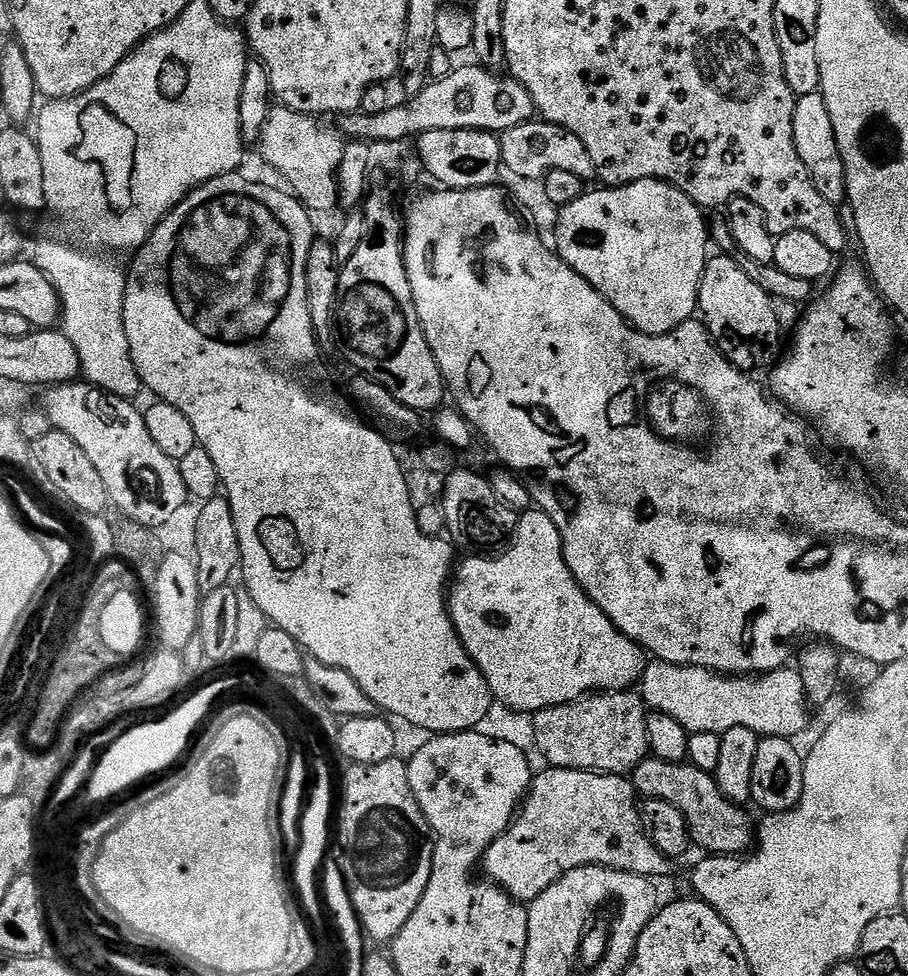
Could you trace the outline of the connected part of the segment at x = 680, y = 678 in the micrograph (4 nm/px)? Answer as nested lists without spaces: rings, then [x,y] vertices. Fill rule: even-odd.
[[[653,659],[645,663],[644,675],[638,681],[638,693],[651,711],[670,714],[670,718],[679,722],[689,734],[722,734],[726,730],[734,730],[734,726],[745,726],[761,737],[792,740],[805,730],[810,711],[802,676],[790,666],[769,673],[725,676],[705,668]]]

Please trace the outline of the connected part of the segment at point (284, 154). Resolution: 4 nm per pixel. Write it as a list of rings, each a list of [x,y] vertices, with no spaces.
[[[276,106],[269,111],[266,126],[260,130],[258,149],[265,162],[284,175],[283,183],[313,214],[335,209],[340,198],[337,172],[343,162],[346,140],[335,127],[332,128],[327,128],[317,117],[303,116],[300,112]]]

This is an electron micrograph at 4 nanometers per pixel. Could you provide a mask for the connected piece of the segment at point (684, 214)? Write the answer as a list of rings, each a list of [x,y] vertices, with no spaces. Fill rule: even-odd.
[[[639,180],[620,188],[597,189],[597,192],[586,190],[582,198],[559,209],[556,252],[633,328],[651,336],[673,332],[698,312],[702,274],[710,259],[710,224],[704,221],[705,213],[685,192],[664,180]]]

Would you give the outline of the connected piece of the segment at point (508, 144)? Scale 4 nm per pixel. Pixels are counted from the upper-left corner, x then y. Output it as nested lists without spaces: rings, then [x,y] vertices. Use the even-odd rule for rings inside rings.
[[[533,118],[527,124],[514,126],[510,130],[499,133],[501,165],[514,170],[523,178],[541,179],[548,172],[566,170],[566,174],[578,174],[585,182],[596,180],[594,162],[590,162],[590,154],[586,154],[586,146],[574,134],[570,134],[562,126],[550,124],[543,118]]]

